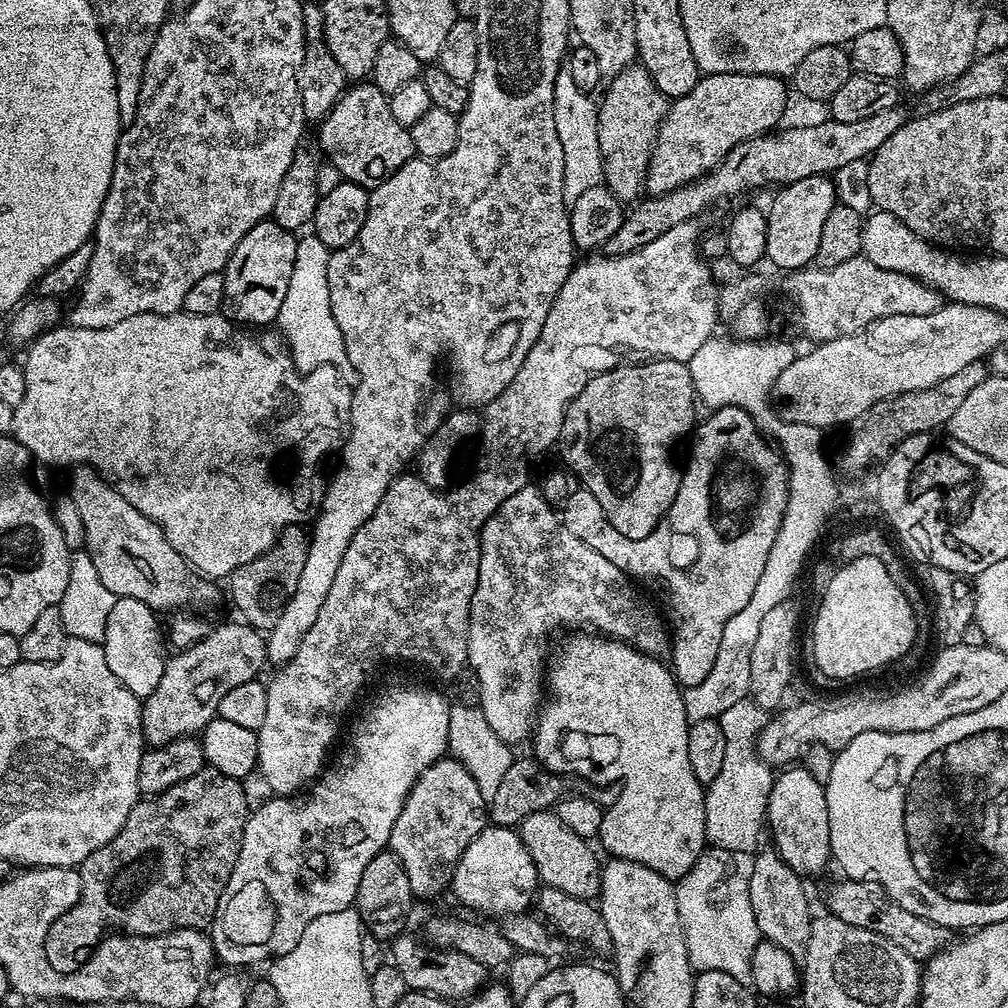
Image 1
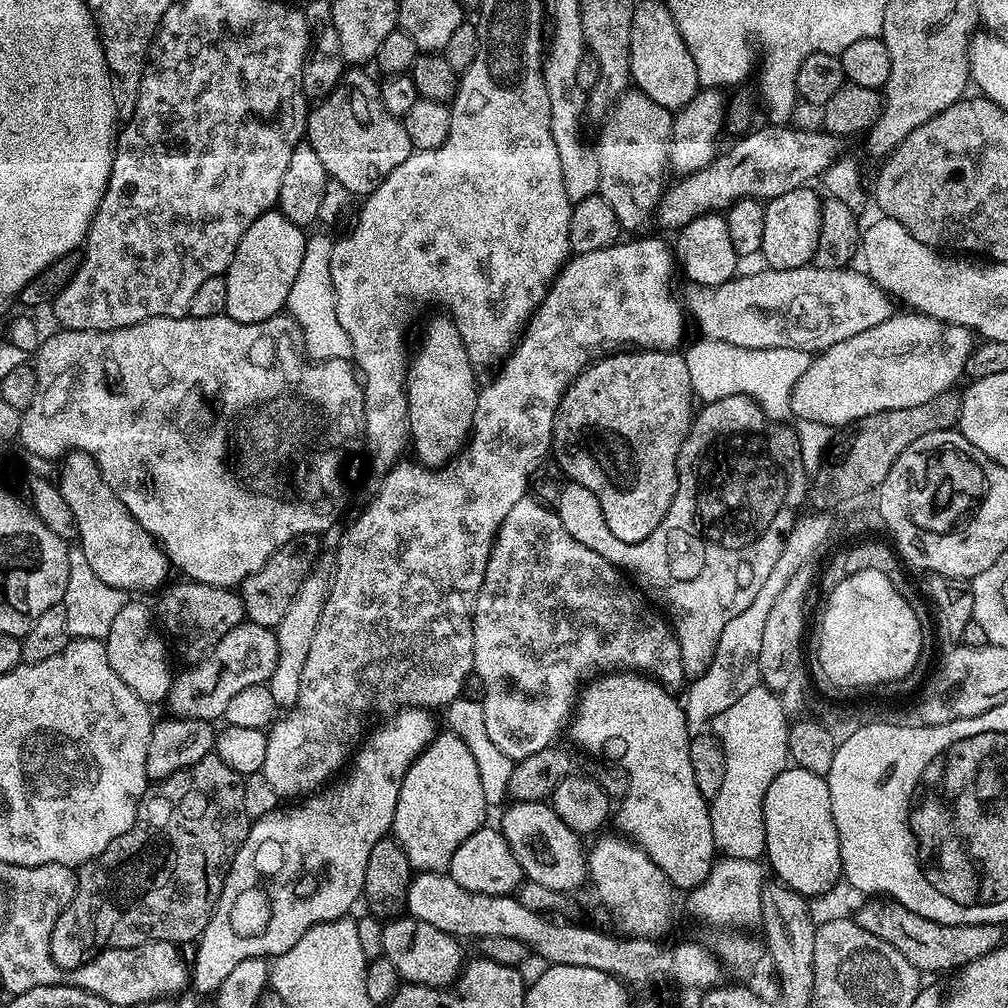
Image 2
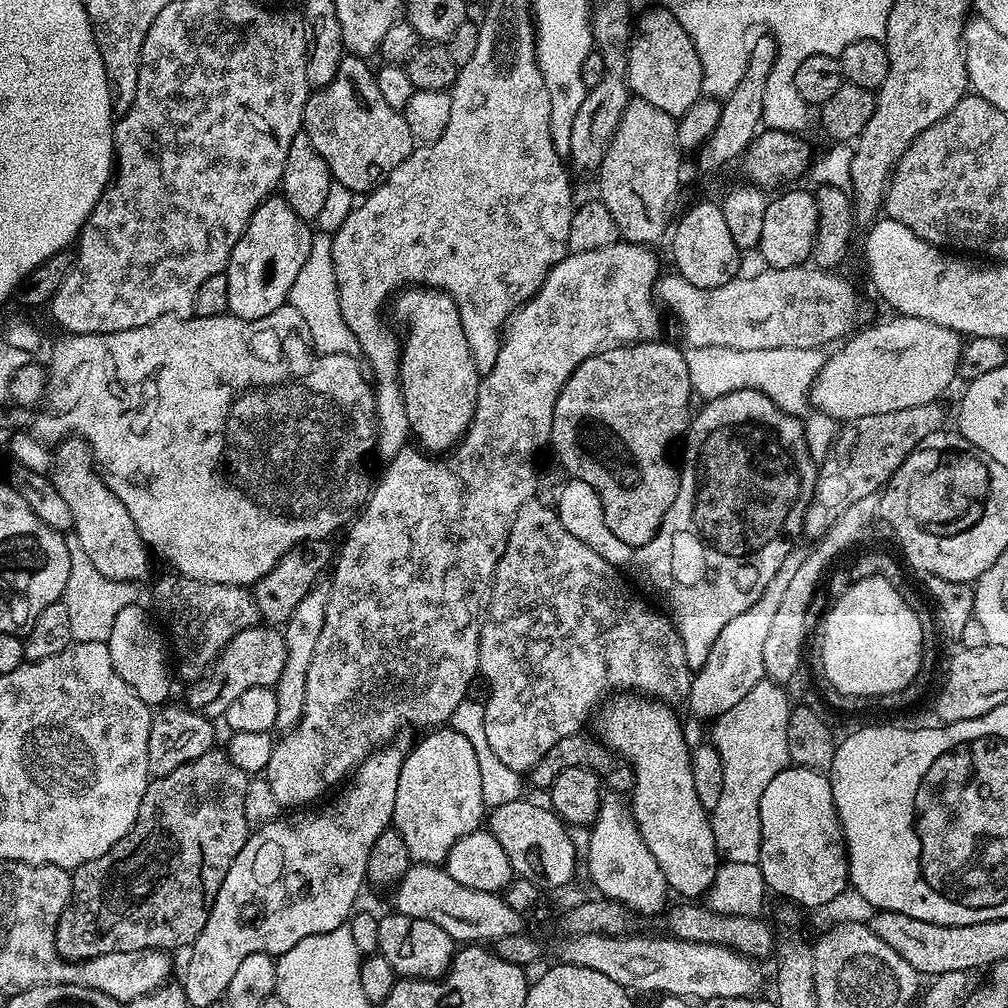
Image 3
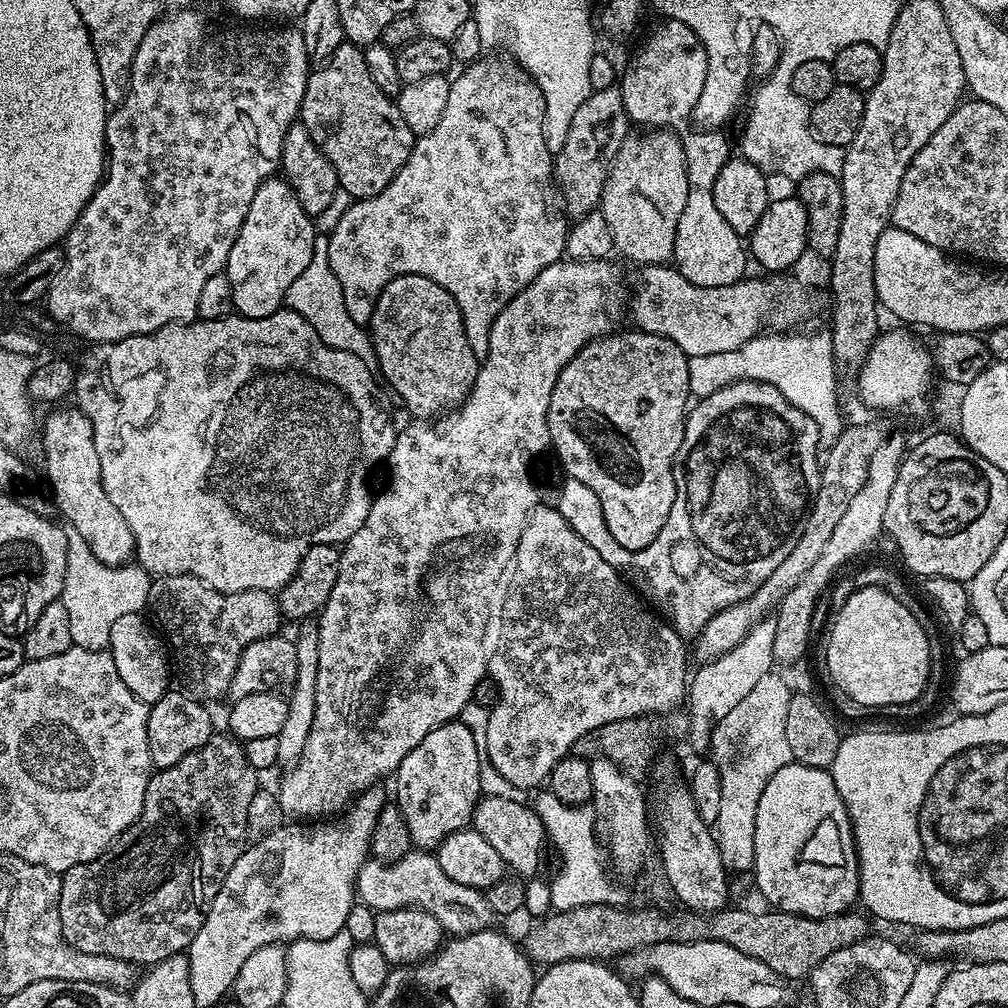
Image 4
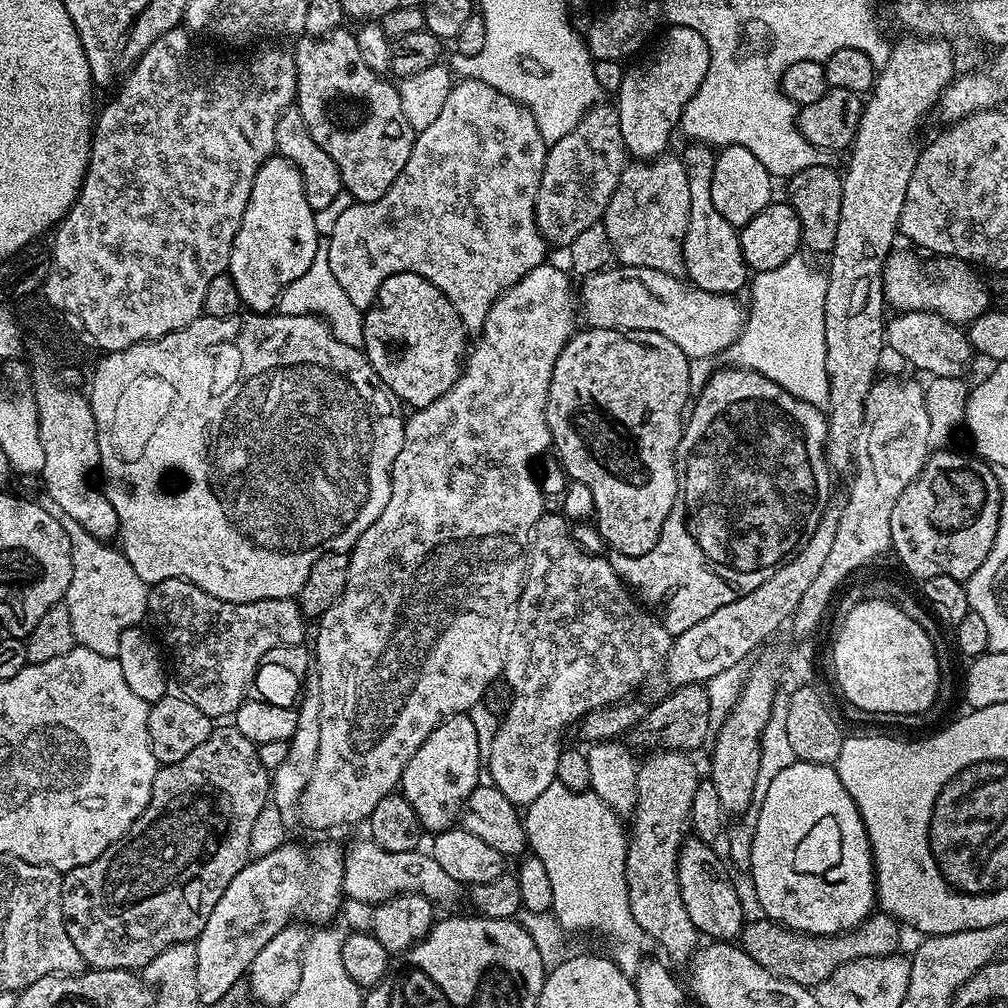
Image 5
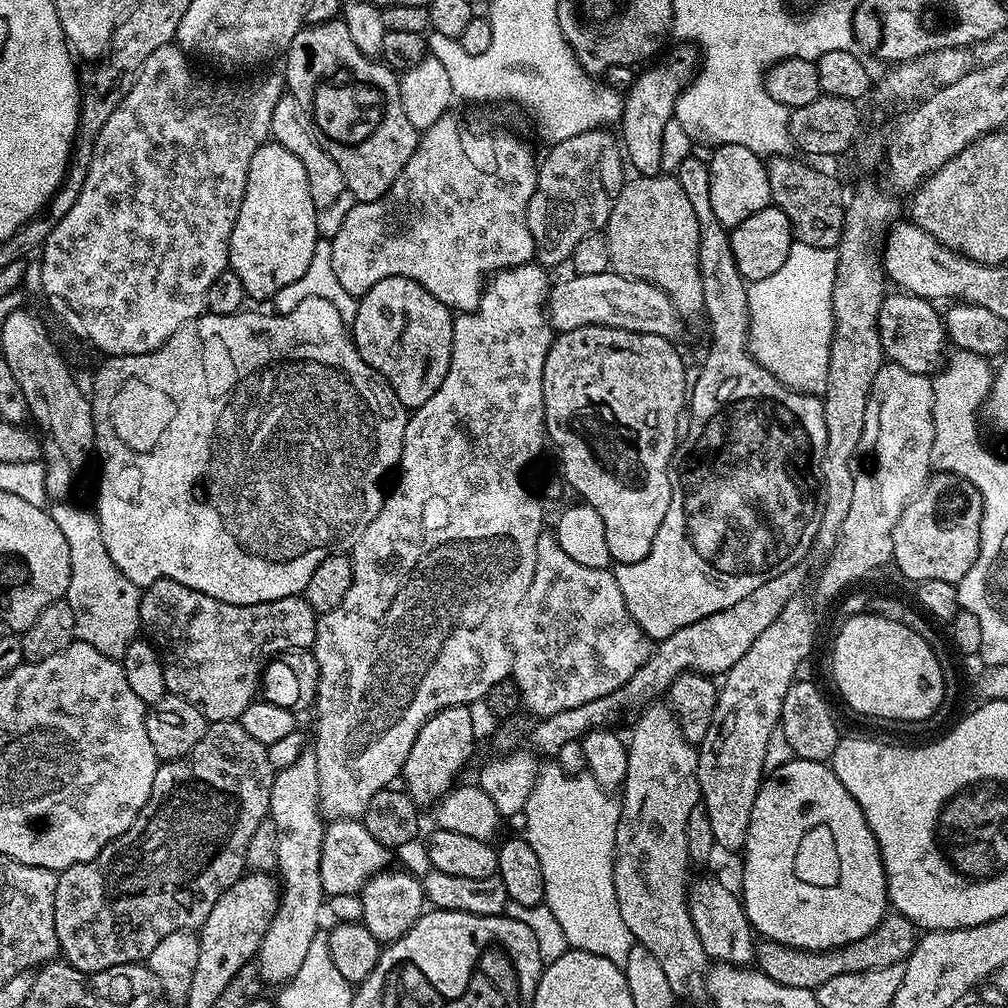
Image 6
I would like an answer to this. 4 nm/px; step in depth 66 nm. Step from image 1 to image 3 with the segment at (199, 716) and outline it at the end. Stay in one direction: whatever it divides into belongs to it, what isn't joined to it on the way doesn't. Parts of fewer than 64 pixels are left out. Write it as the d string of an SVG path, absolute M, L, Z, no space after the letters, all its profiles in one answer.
M257 626L242 630L225 646L216 663L212 665L210 674L187 685L187 707L209 718L223 717L226 706L230 706L230 702L234 702L238 694L250 690L250 686L273 687L282 674L282 666L286 666L286 642L279 627Z

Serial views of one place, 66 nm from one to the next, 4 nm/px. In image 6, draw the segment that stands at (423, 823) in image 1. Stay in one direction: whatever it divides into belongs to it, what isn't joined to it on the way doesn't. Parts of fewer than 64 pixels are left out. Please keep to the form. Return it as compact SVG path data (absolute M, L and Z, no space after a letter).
M467 704L438 710L425 722L422 730L418 730L418 738L414 738L414 746L410 746L410 754L406 754L402 773L403 787L416 805L435 805L454 787L458 780L456 775L467 766L476 748L476 740L478 733L474 730L474 722L470 722Z

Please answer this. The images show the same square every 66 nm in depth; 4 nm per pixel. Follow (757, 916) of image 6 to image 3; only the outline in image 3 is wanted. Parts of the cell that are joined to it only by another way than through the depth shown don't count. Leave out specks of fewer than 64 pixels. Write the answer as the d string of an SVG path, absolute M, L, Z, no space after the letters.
M789 766L776 775L770 786L766 786L766 794L762 794L762 854L759 865L765 885L801 909L820 908L838 899L844 887L849 887L848 849L844 847L844 831L834 806L832 781L825 773Z

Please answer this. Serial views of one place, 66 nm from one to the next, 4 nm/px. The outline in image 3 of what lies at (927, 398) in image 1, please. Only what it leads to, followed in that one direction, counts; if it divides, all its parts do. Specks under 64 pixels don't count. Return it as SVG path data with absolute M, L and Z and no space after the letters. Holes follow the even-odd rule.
M933 402L906 406L906 410L870 414L851 421L850 427L841 427L828 456L819 465L816 491L804 515L803 531L809 532L812 538L819 538L843 512L854 506L854 502L876 496L898 470L900 463L916 449L916 444L945 427L942 405ZM848 428L852 428L852 432Z

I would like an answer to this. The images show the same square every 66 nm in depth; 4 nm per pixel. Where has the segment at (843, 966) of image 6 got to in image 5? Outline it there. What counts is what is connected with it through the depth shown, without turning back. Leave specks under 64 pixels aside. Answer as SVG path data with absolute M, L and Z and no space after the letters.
M873 911L871 916L865 918L856 928L848 932L839 932L833 936L807 936L805 932L796 932L793 928L785 928L784 925L774 920L759 918L760 920L749 919L740 930L738 937L739 947L743 948L762 970L770 970L778 978L786 978L790 982L798 982L802 986L815 989L838 968L846 962L854 962L854 958L878 958L879 956L891 956L897 951L900 944L901 925L894 917L887 912Z

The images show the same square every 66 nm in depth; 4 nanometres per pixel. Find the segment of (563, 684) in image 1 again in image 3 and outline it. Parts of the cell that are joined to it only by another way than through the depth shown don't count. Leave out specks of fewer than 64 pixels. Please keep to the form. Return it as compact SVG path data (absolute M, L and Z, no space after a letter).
M640 694L619 696L622 697L618 700L609 699L603 705L604 713L600 716L604 723L602 738L617 756L623 756L636 771L636 784L630 793L630 807L642 834L642 842L646 842L650 854L654 854L654 862L658 862L669 889L675 895L676 892L680 895L677 897L703 897L716 877L718 853L709 809L704 808L702 802L698 802L698 793L694 790L692 754L684 737L684 724L672 713L675 711L669 705L655 698L645 698Z

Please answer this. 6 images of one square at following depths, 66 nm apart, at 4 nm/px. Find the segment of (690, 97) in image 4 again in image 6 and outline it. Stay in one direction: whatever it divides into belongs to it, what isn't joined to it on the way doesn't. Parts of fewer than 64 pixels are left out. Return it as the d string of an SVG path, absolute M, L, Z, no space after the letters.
M690 42L678 44L672 55L660 64L640 73L633 79L631 87L625 93L622 105L620 123L622 148L629 162L636 168L639 175L655 176L661 165L661 135L664 126L675 113L676 100L685 86L695 75L700 54L697 47Z

